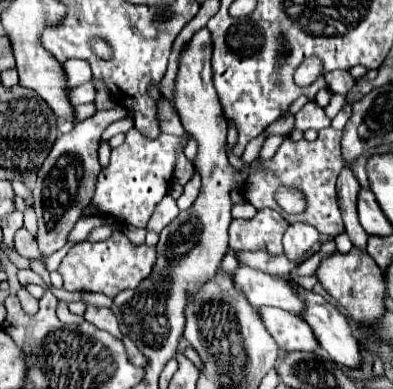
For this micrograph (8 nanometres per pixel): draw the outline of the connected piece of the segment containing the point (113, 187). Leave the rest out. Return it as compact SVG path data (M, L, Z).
M130 128L124 144L112 150L108 168L104 168L98 176L96 194L92 200L98 212L116 216L124 224L146 228L154 208L170 188L170 176L174 172L178 144L180 138L174 138L170 134L160 134L156 140L150 140L144 138L136 128Z

